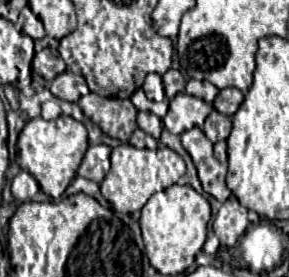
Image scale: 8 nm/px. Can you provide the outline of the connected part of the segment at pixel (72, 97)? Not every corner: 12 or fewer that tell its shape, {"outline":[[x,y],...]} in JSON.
{"outline":[[62,72],[50,92],[60,100],[78,102],[90,93],[82,75]]}

